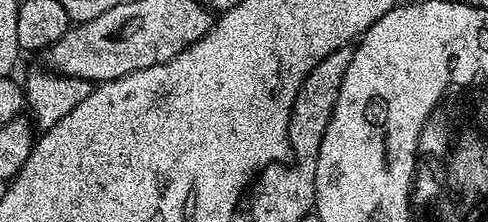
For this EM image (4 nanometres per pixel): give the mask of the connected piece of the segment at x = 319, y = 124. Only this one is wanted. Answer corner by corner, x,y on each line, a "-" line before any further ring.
352,47
334,49
317,63
305,79
296,100
292,106
292,116
288,126
288,146
291,154
297,155
292,167
284,167
283,162
273,163
263,172
263,178
259,183
263,187
316,187
316,162
318,161
318,149
322,149
322,137
326,133
326,125
330,125
330,117
334,113
334,101
338,101
338,89
342,89
342,77
346,77
346,65
350,65

